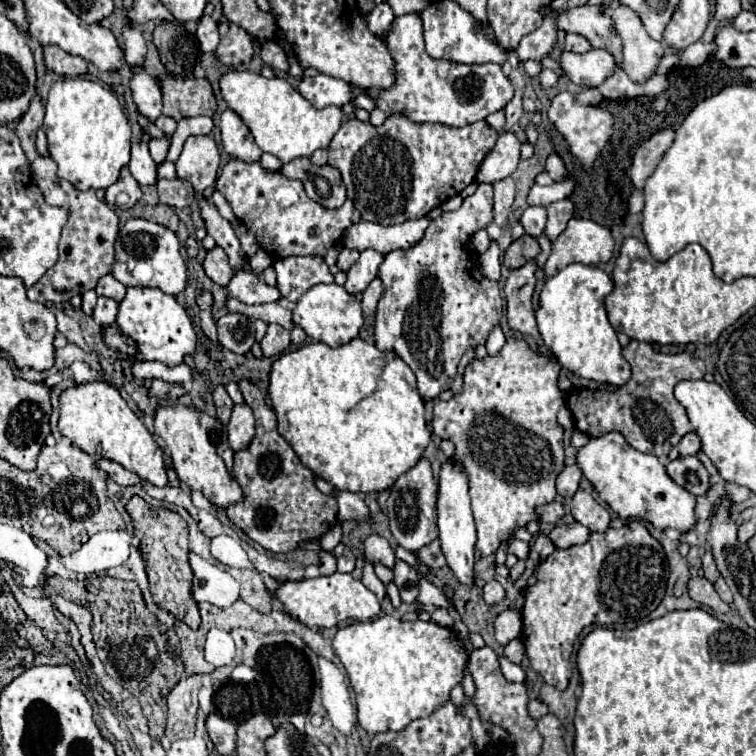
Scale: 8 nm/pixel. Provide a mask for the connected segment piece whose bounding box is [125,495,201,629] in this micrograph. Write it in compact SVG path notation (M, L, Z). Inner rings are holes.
M131 497L125 505L125 511L133 519L135 535L139 537L139 551L147 567L147 579L149 579L149 589L153 593L153 601L161 607L167 609L171 615L175 615L179 621L187 623L191 629L197 629L201 623L199 607L191 595L191 581L193 573L187 561L189 547L187 547L187 523L183 517L175 511L167 509L157 509L151 507L147 501L141 497Z

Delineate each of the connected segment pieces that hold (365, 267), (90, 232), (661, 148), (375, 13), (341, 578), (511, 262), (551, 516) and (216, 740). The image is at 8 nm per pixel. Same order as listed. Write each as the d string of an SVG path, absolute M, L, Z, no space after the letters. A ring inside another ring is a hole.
M365 249L361 251L361 257L353 263L353 267L347 271L347 281L345 281L345 289L355 295L361 293L369 281L373 281L373 277L377 277L377 269L379 263L383 261L383 255L373 251L373 249Z
M35 95L31 99L29 111L19 121L15 133L21 139L21 147L25 149L27 157L29 157L33 175L37 177L37 185L45 193L45 201L55 203L59 207L67 207L69 221L61 233L57 263L35 285L31 285L27 289L27 297L31 301L39 301L39 303L63 303L63 301L69 301L73 295L83 295L85 291L95 289L99 277L111 273L111 263L115 257L113 243L115 243L115 237L119 231L119 219L107 203L103 203L95 197L93 189L77 191L69 181L57 179L55 161L51 157L41 157L35 151L35 133L43 123L43 115L45 115L45 107L43 107L39 95Z
M663 129L639 145L633 157L633 165L629 169L629 179L637 189L645 185L647 177L653 173L665 151L671 147L673 139L675 139L675 129Z
M379 3L367 17L367 25L369 25L369 31L377 37L381 35L389 35L389 29L391 29L391 23L393 23L393 11L389 9L387 3Z
M333 573L327 577L313 577L313 579L301 579L301 581L279 581L277 589L271 591L271 595L281 601L283 609L289 611L295 619L299 619L307 627L335 627L339 621L345 619L373 619L379 615L381 607L375 597L359 579L353 579L349 573Z
M523 235L521 239L517 239L509 245L509 249L503 255L503 265L507 269L519 269L527 261L533 261L539 253L541 253L541 247L539 247L537 239Z
M551 501L547 505L537 507L537 515L539 515L539 523L557 523L565 515L565 509L559 501Z
M209 713L205 717L205 729L209 733L209 739L213 741L215 749L223 755L235 755L235 749L233 749L233 741L237 739L237 731L235 731L235 725L229 721L229 719L223 719L215 713Z

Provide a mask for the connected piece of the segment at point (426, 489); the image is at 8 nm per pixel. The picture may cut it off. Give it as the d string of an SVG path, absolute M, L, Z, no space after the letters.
M421 457L417 465L413 465L407 473L403 473L391 487L387 499L387 517L391 521L391 533L401 547L407 551L419 551L437 539L437 515L435 515L435 499L437 499L437 481L431 471L431 463L427 457Z

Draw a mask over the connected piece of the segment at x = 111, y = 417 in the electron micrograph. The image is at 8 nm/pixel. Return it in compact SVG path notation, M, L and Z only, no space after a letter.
M87 381L73 385L61 393L59 411L61 435L71 439L71 443L81 447L85 453L99 459L117 461L125 469L137 473L143 481L157 487L165 487L169 483L159 445L113 385L103 381Z

